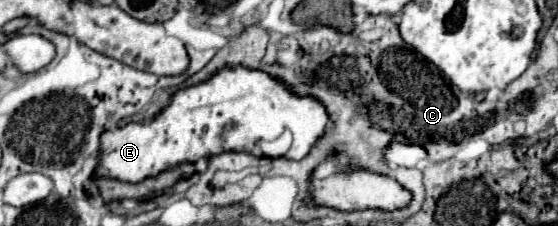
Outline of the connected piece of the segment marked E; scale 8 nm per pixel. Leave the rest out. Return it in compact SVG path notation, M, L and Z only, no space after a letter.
M223 66L209 80L199 82L189 88L181 88L173 94L167 108L163 108L151 122L129 122L115 130L105 130L101 134L101 150L97 156L97 168L107 168L109 178L123 182L143 182L145 178L153 178L173 166L183 162L197 162L199 158L217 156L223 152L249 152L257 154L255 140L273 140L283 130L291 130L293 146L289 150L289 160L303 160L317 140L327 134L329 114L321 100L315 96L297 96L283 80L271 76L269 72L247 68L247 66Z

